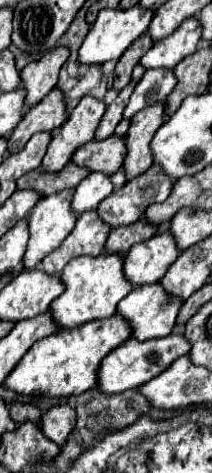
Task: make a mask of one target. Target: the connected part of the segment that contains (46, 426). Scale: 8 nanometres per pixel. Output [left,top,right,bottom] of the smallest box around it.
[39,403,75,445]

